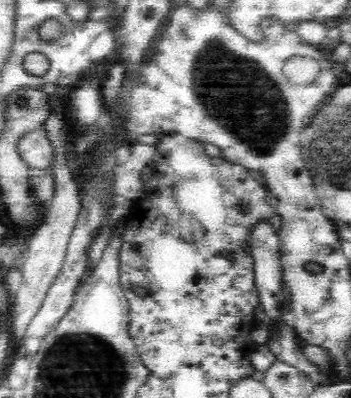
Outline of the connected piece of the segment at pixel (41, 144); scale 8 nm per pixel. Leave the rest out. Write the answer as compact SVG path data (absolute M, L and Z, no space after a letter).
M42 131L24 133L16 147L22 159L28 163L28 167L40 173L50 171L52 161L54 161L54 147L52 147L52 141Z

